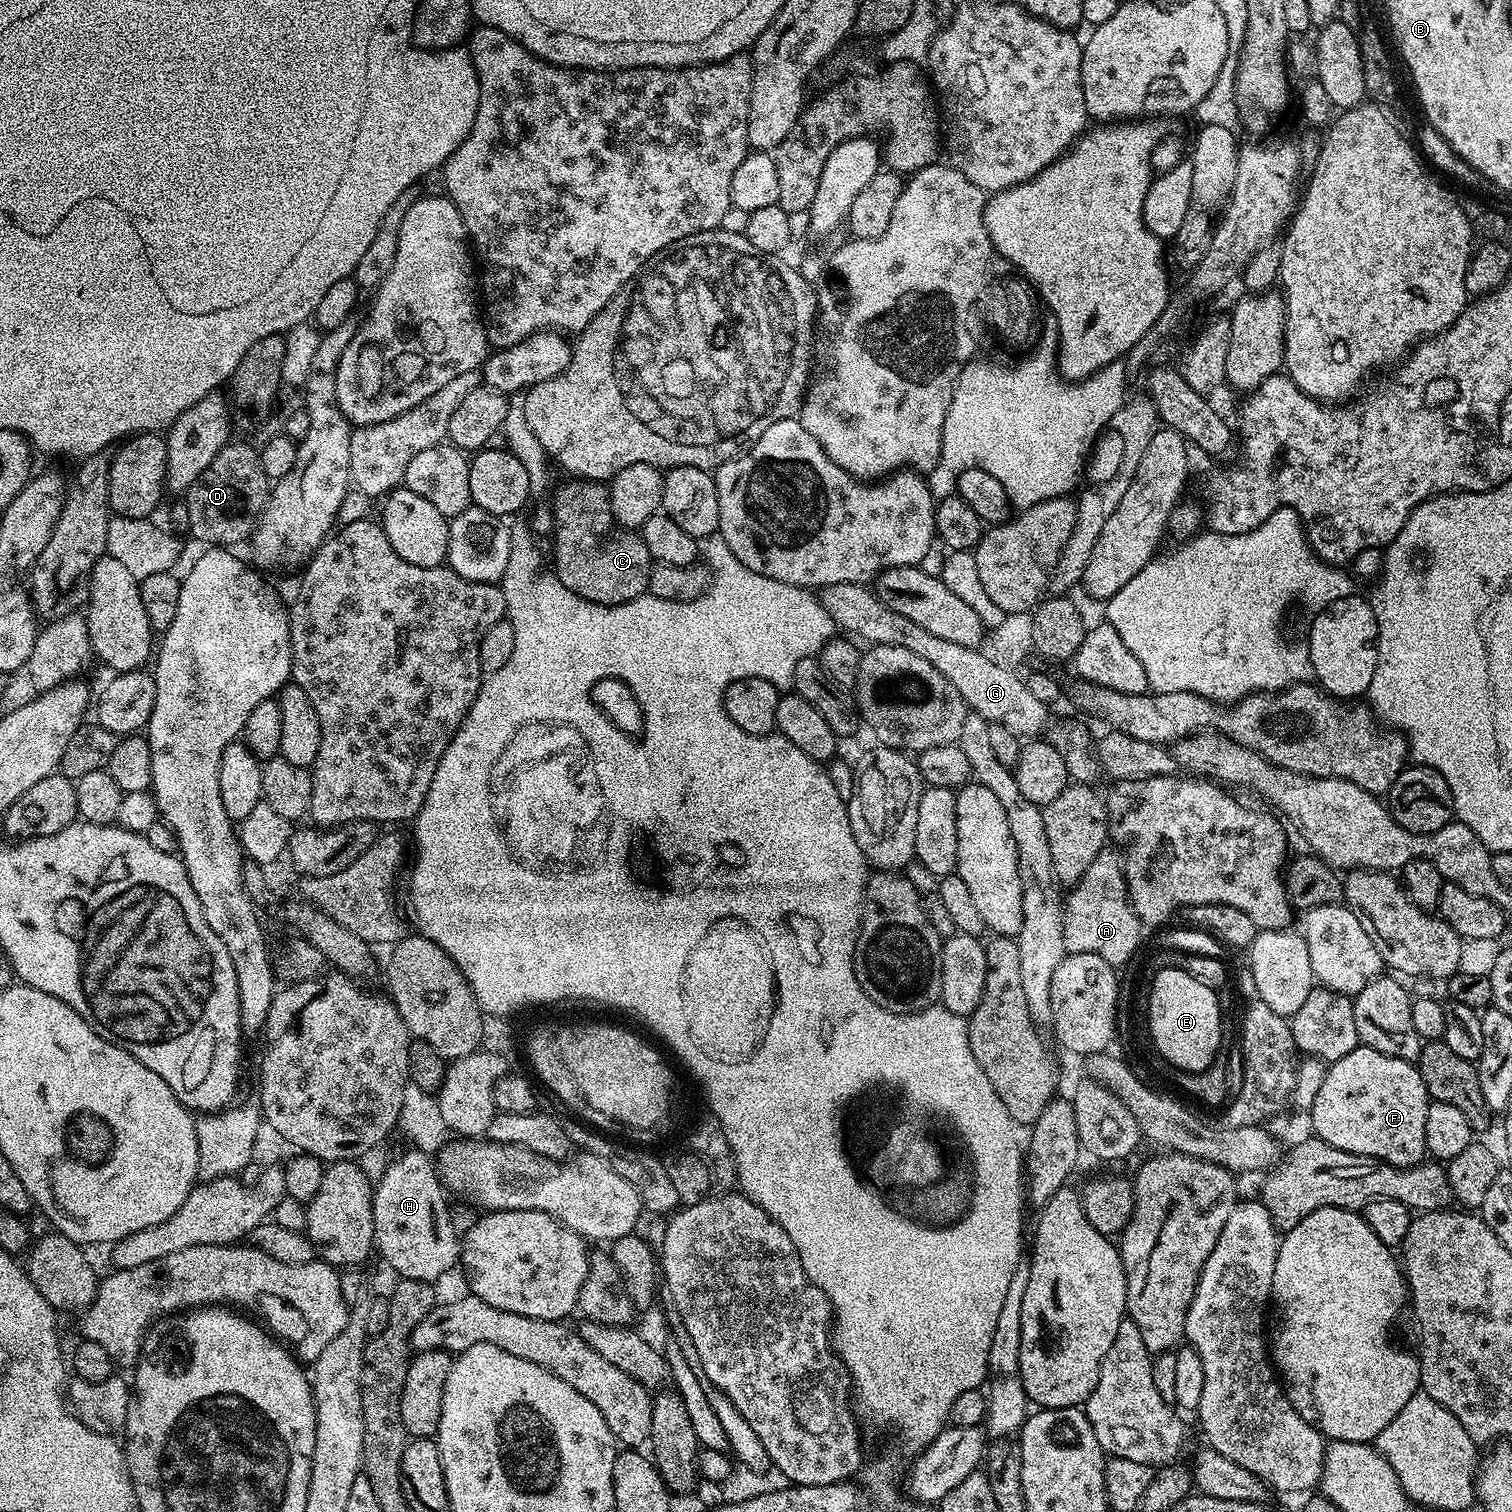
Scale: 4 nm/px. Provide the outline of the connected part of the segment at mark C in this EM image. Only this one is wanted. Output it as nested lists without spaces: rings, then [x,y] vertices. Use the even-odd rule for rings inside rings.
[[[572,478],[556,492],[556,501],[550,505],[553,529],[550,533],[552,548],[556,551],[554,574],[566,586],[582,598],[595,604],[625,604],[648,592],[653,559],[639,531],[624,528],[612,513],[612,497],[607,483]]]

